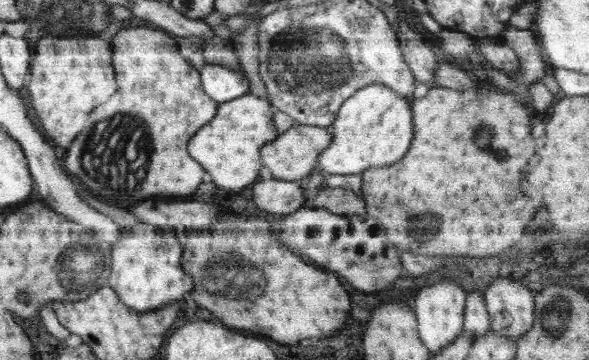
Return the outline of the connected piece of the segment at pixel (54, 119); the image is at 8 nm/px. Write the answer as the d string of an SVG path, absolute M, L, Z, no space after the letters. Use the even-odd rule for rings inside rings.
M48 36L38 40L36 60L29 68L28 96L42 130L58 144L70 146L82 130L90 112L116 92L112 52L100 38L64 38Z

